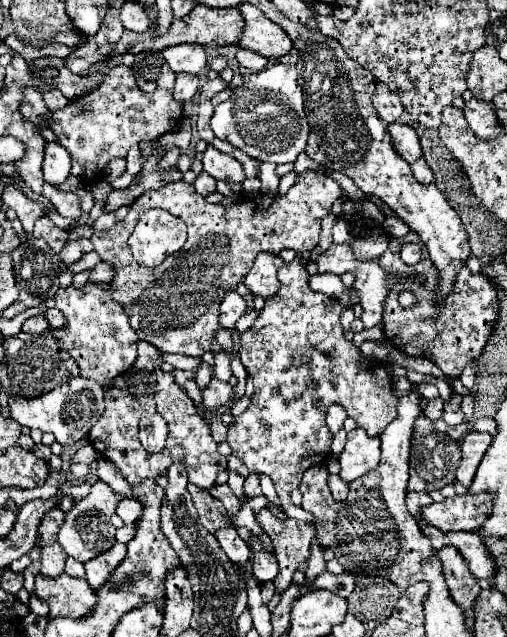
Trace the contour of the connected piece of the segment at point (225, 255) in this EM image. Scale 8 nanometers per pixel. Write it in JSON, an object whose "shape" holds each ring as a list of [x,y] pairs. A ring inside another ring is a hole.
{"shape":[[[304,170],[300,182],[296,182],[286,194],[272,196],[260,192],[256,196],[240,198],[226,208],[222,204],[206,202],[192,184],[178,180],[160,190],[144,192],[130,206],[130,212],[122,222],[110,230],[94,232],[90,240],[102,262],[108,262],[114,268],[110,296],[122,304],[138,338],[150,342],[160,352],[178,352],[202,358],[204,352],[212,352],[212,338],[220,328],[218,306],[222,298],[226,292],[236,290],[242,276],[252,268],[254,258],[260,252],[278,254],[284,248],[296,252],[312,250],[318,244],[320,220],[330,212],[330,206],[338,200],[340,192],[340,186],[322,170]],[[150,208],[170,210],[188,226],[184,248],[172,254],[172,258],[158,268],[142,268],[124,248],[124,240],[134,232],[140,214]]]}

